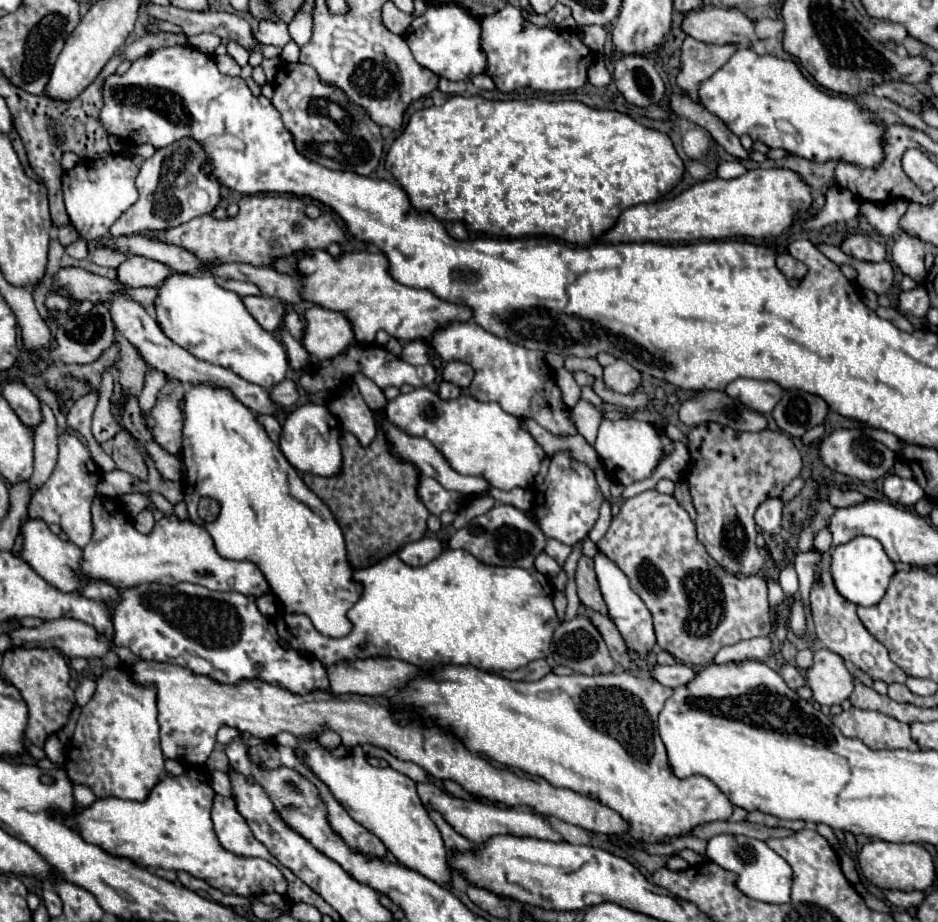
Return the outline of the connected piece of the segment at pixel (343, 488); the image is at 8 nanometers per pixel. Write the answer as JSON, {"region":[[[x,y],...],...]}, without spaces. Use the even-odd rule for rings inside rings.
{"region":[[[376,428],[376,438],[366,448],[350,432],[342,434],[340,446],[344,456],[342,474],[334,478],[302,474],[302,480],[332,510],[346,540],[346,560],[350,566],[354,570],[368,568],[396,554],[404,544],[420,540],[426,534],[430,512],[416,492],[418,468],[392,452],[382,428]]]}

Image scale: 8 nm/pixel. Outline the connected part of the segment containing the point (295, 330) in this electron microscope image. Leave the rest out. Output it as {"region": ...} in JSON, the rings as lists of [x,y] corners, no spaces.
{"region":[[[288,310],[284,314],[284,326],[290,330],[290,334],[302,344],[302,336],[304,336],[304,330],[306,330],[306,324],[298,318],[298,314],[294,310]]]}

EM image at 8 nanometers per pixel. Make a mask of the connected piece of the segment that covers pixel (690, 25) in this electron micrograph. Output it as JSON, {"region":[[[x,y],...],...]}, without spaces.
{"region":[[[698,8],[684,14],[680,24],[688,36],[708,44],[756,42],[752,20],[734,8]]]}

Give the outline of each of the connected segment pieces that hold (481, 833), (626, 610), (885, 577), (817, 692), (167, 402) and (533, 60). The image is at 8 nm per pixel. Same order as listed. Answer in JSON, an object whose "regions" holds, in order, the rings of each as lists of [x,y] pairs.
{"regions":[[[[422,782],[418,784],[418,796],[428,810],[436,810],[444,816],[444,820],[472,844],[480,844],[480,840],[488,840],[488,836],[498,836],[500,832],[512,832],[514,836],[540,836],[540,840],[562,840],[562,836],[538,814],[528,814],[512,808],[498,808],[494,804],[484,804],[478,800],[462,800],[454,798],[436,784]]],[[[596,554],[594,556],[594,570],[600,582],[600,590],[602,596],[608,604],[610,610],[610,618],[614,620],[614,624],[620,628],[620,634],[624,636],[628,648],[632,652],[638,654],[646,654],[652,650],[652,646],[656,644],[656,636],[654,636],[654,628],[652,628],[652,616],[648,612],[648,608],[644,606],[644,602],[640,600],[640,596],[636,596],[636,592],[632,592],[628,578],[624,576],[624,572],[620,572],[620,568],[616,564],[612,564],[612,560],[608,560],[604,554]]],[[[858,536],[848,544],[836,546],[832,554],[832,568],[830,574],[834,578],[836,590],[856,606],[874,606],[884,596],[890,578],[894,576],[894,562],[884,552],[882,544],[870,536]]],[[[826,648],[814,652],[814,666],[806,670],[806,678],[818,704],[842,704],[854,690],[854,680],[844,660]]],[[[170,378],[156,396],[154,408],[146,416],[146,428],[150,430],[156,444],[162,446],[172,456],[182,458],[182,412],[180,398],[184,396],[184,386]]],[[[508,4],[496,16],[488,16],[482,26],[482,52],[486,54],[486,74],[494,80],[500,92],[512,92],[516,88],[532,88],[542,92],[576,90],[588,80],[588,68],[594,54],[580,40],[576,30],[552,30],[530,24],[522,10]]]]}

